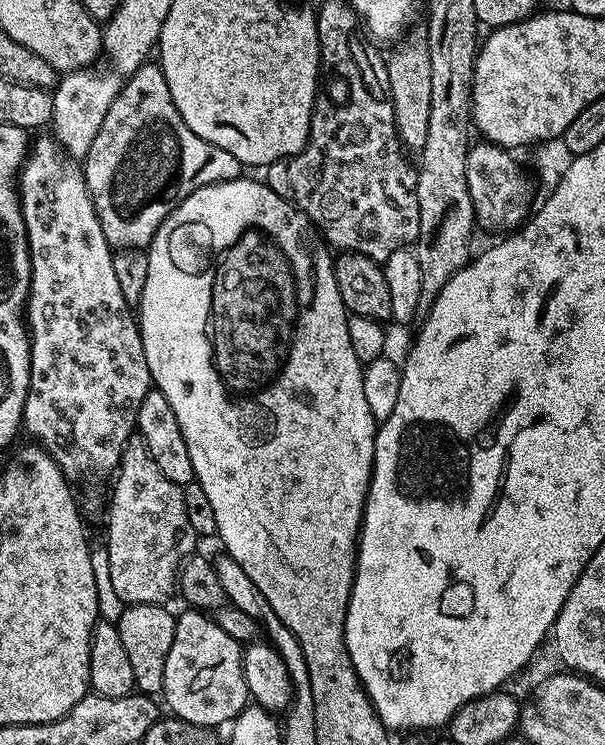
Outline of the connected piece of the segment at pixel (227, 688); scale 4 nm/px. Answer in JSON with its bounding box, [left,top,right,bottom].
[162,610,249,729]

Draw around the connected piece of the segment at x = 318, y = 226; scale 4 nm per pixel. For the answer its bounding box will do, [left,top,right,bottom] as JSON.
[266,130,420,262]

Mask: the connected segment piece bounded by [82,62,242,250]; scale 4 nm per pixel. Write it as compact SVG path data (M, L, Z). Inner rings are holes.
M145 62L133 76L125 79L114 102L110 102L110 110L106 110L106 118L84 156L82 171L92 205L98 214L98 222L102 226L102 234L106 234L109 244L116 250L144 250L161 222L195 188L235 180L241 175L242 165L238 158L234 158L234 154L222 150L222 146L214 146L198 138L198 134L194 134L194 130L182 122L182 114L178 114L178 106L174 106L174 98L170 98L166 74L162 74L159 63Z

